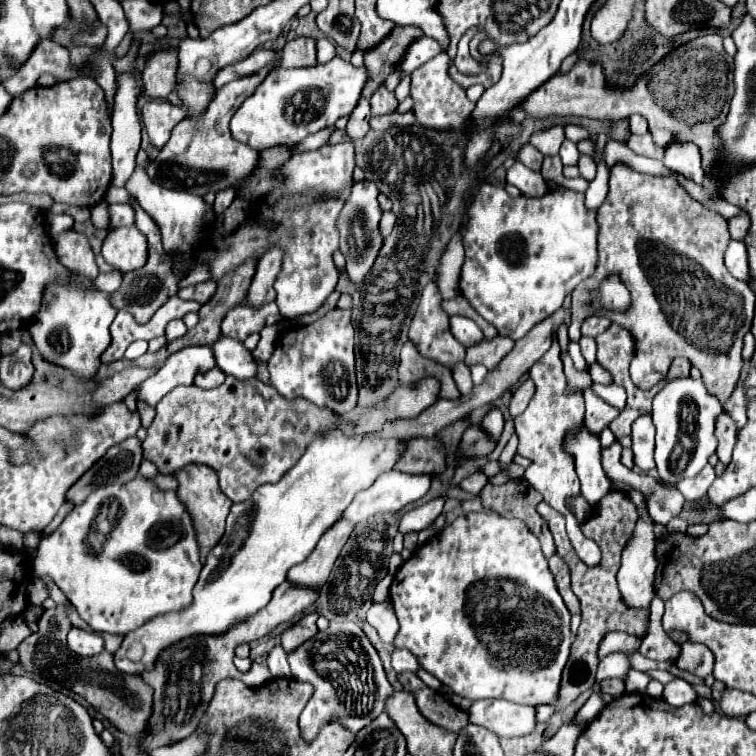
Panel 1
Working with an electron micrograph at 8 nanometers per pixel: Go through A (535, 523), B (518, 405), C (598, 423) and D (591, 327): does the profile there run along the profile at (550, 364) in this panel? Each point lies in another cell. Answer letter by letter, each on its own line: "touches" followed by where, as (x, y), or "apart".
A: touches (534, 488)
B: touches (530, 399)
C: touches (585, 407)
D: apart

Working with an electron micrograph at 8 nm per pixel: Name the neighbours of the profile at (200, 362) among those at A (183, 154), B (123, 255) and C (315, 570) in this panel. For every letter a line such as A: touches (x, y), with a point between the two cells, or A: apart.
A: apart
B: apart
C: apart

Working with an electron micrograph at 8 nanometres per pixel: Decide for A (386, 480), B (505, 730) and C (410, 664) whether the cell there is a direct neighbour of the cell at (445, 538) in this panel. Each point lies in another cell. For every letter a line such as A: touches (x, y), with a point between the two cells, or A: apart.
A: apart
B: touches (506, 700)
C: touches (412, 654)

